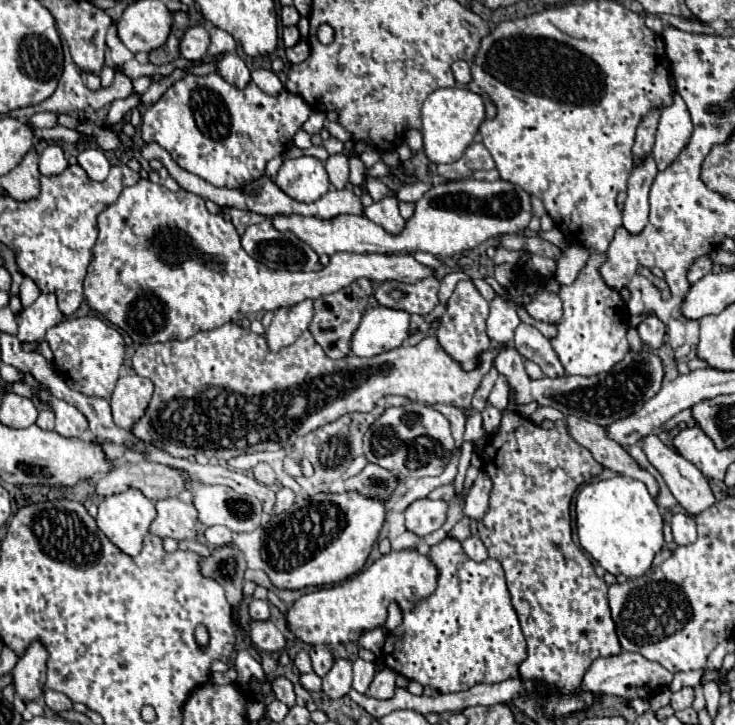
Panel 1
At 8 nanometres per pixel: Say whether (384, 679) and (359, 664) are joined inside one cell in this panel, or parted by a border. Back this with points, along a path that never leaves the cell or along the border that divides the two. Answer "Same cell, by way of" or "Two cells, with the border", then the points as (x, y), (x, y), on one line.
Two cells, with the border (367, 694), (370, 683), (372, 682), (372, 679), (374, 678), (374, 675), (377, 671), (377, 662)

